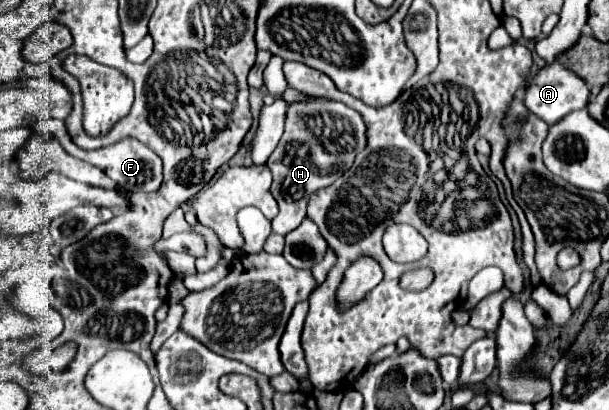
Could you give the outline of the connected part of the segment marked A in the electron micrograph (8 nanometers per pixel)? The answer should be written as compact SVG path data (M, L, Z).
M554 61L554 63L548 63L544 69L540 69L530 79L530 83L524 91L524 105L532 113L536 113L544 123L550 125L574 109L584 109L588 103L588 97L590 97L590 91L586 87L586 83L582 83L582 79L578 79L578 75L574 75L574 71L562 67L558 61Z

